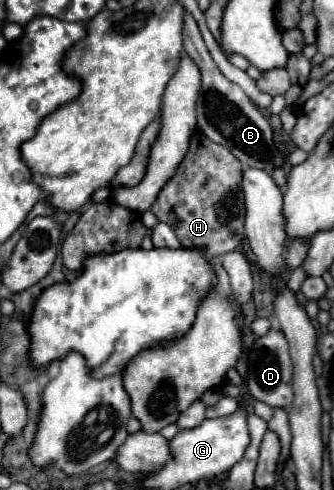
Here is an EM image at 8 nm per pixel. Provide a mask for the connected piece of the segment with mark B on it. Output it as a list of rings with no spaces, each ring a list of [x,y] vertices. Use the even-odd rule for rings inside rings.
[[[185,20],[185,32],[183,32],[183,42],[185,42],[185,52],[187,56],[199,66],[201,70],[201,94],[197,100],[197,126],[199,130],[209,136],[209,140],[229,148],[243,166],[247,168],[259,168],[265,172],[273,172],[275,168],[283,168],[285,166],[285,154],[281,154],[273,142],[273,128],[269,124],[269,120],[263,116],[263,112],[247,98],[247,94],[233,82],[229,82],[221,70],[217,68],[217,64],[213,62],[213,58],[207,52],[207,46],[201,38],[201,32],[197,28],[197,22]]]

